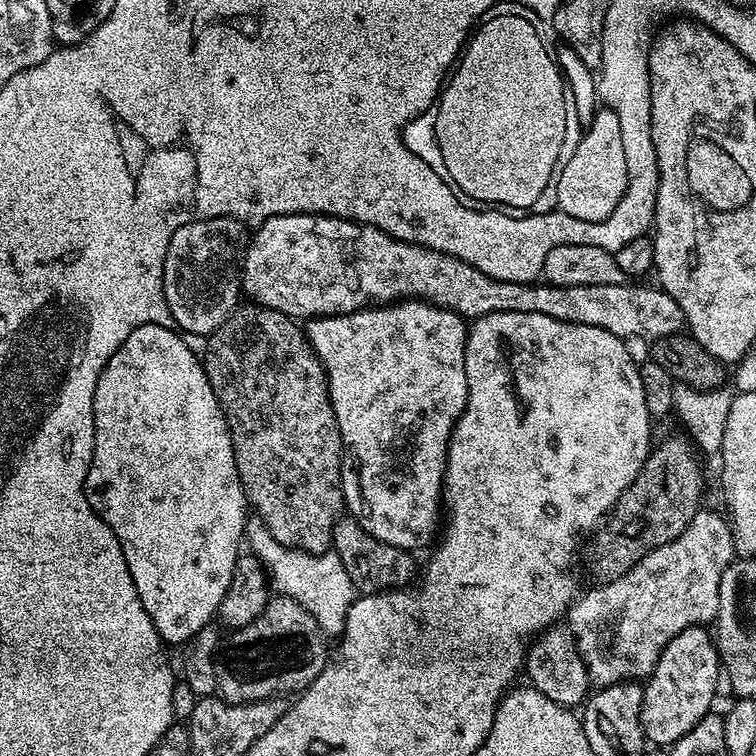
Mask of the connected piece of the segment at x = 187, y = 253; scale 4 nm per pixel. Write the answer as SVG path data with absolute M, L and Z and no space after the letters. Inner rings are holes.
M232 216L195 220L174 230L164 259L164 297L172 312L172 324L189 336L211 336L242 300L242 253L246 248L246 225Z

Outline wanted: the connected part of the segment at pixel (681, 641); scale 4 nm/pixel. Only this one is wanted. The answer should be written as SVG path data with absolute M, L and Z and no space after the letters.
M697 626L682 630L678 638L671 640L662 650L658 658L658 666L643 685L644 697L642 698L642 714L640 715L640 724L644 728L645 737L656 744L671 746L675 740L682 738L689 730L699 722L703 716L709 715L712 699L716 696L716 683L722 680L722 661L713 633L707 627Z

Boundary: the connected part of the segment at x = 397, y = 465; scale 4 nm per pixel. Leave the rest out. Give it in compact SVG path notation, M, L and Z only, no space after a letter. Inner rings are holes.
M419 298L415 300L401 300L395 304L385 304L383 306L369 306L361 308L358 312L348 312L345 316L322 316L312 318L307 321L306 331L308 340L312 343L312 349L316 351L316 357L324 363L324 373L328 376L328 393L330 394L330 402L334 406L334 418L338 422L338 430L340 437L344 439L344 446L349 457L356 456L356 460L360 463L360 469L355 472L349 466L340 469L340 485L344 491L344 507L347 515L353 516L354 519L362 526L362 530L372 532L374 538L378 538L382 542L386 542L390 546L398 546L409 550L417 550L423 544L431 545L437 539L438 529L442 524L442 493L444 490L444 471L446 470L446 462L448 461L448 443L452 441L452 431L456 429L456 424L460 421L460 415L464 413L464 407L468 401L468 383L466 382L466 366L464 365L464 344L468 340L468 328L466 327L465 317L459 316L457 312L451 312L449 308L438 308L435 304L427 304Z

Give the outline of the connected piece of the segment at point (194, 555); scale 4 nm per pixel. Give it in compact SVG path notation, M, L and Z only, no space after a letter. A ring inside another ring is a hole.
M167 324L138 326L138 330L134 330L134 334L130 334L130 338L126 338L126 342L118 346L118 350L114 350L114 354L108 359L98 378L98 386L94 386L94 430L96 433L92 461L84 479L86 498L92 509L100 515L102 522L110 526L110 530L118 538L122 546L122 554L126 558L126 566L130 566L130 578L134 578L138 598L142 598L142 606L146 614L150 614L161 641L168 646L183 645L191 640L192 636L198 634L203 627L211 625L217 615L219 603L222 602L223 595L230 586L236 558L242 552L250 505L244 496L242 482L238 478L228 423L224 412L220 409L218 398L206 378L201 357L195 356L190 346L186 346L184 336L175 327Z

